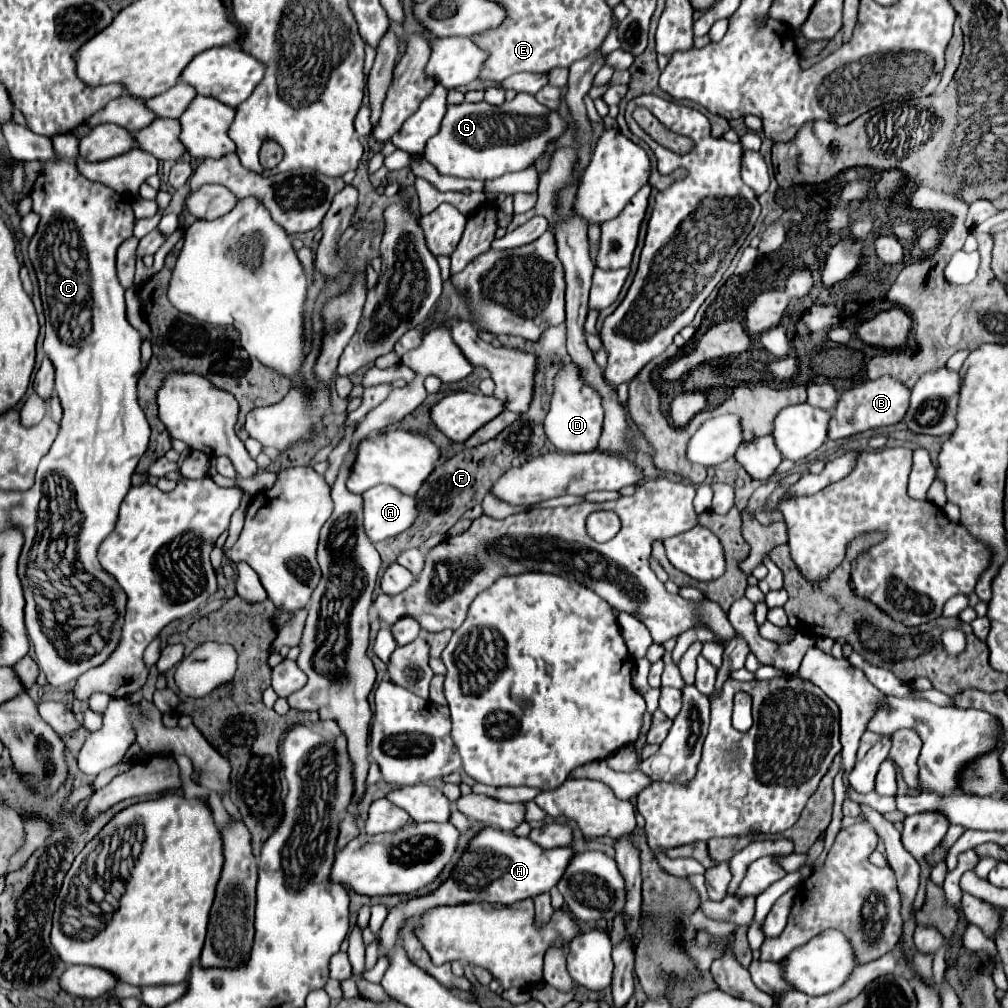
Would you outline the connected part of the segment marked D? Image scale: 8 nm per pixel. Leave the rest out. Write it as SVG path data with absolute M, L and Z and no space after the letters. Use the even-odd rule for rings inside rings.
M565 363L553 381L553 397L549 403L549 411L545 415L545 435L553 443L555 449L563 453L589 453L597 447L599 435L603 429L603 405L599 393L585 385L583 377L579 375L577 365Z

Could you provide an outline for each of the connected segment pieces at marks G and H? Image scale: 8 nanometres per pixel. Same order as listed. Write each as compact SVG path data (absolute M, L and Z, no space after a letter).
M517 93L513 101L493 107L481 103L447 105L447 115L437 135L427 141L423 157L441 173L463 179L495 179L511 171L523 171L545 153L547 145L567 131L569 123L541 105L529 93Z
M483 827L469 841L469 847L465 849L465 853L455 863L451 875L433 893L427 893L423 897L413 897L409 901L401 901L389 911L385 923L379 931L381 951L383 953L391 951L393 945L397 943L399 931L403 929L405 921L417 913L423 913L429 907L457 905L457 903L511 905L515 901L523 901L527 897L547 893L547 891L551 891L551 887L555 887L559 883L571 857L573 857L571 847L541 849L539 845L535 845L527 837L517 837L513 833L507 833L507 831L501 831L495 827Z

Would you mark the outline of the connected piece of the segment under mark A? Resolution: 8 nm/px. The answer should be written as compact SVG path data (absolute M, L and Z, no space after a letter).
M391 485L371 487L361 497L365 533L373 543L403 533L417 517L417 501Z

